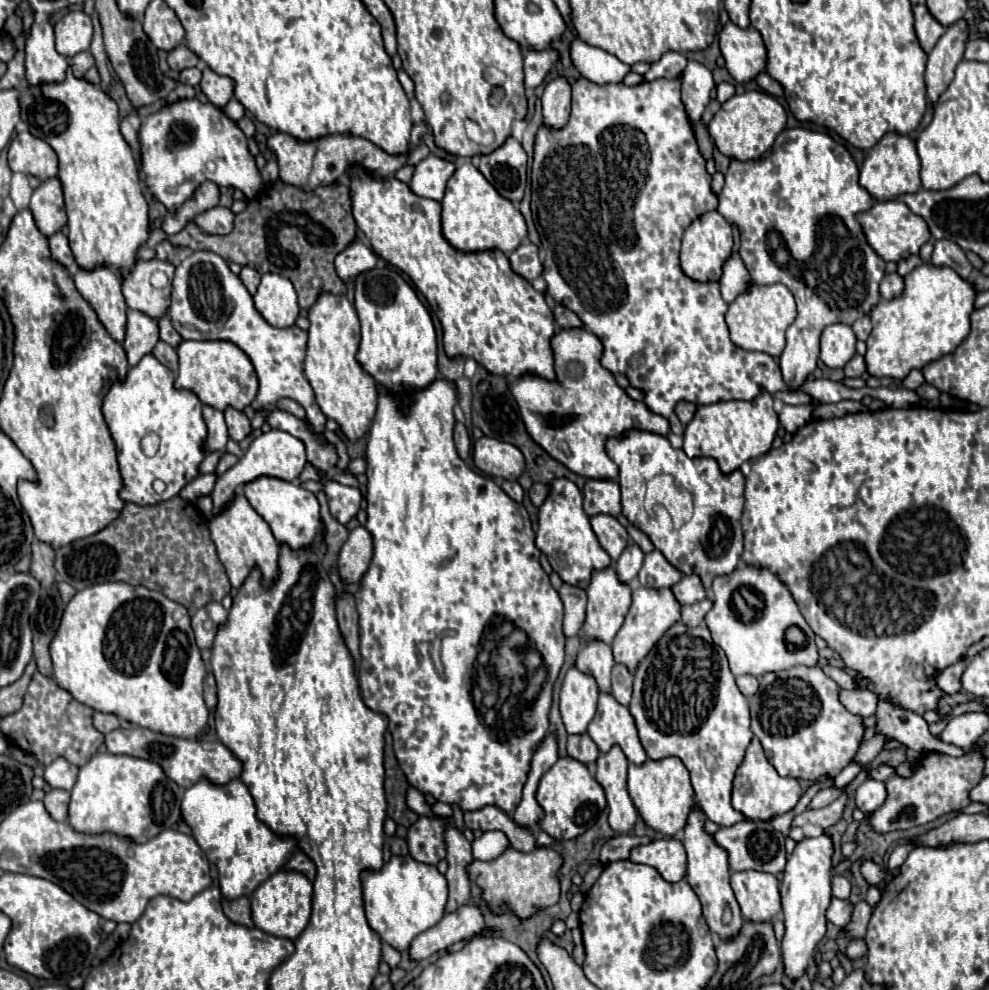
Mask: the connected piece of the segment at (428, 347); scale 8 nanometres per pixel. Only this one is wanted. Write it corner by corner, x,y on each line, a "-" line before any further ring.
379,259
371,273
361,273
355,279
355,309
361,321
357,361
375,379
379,391
407,399
437,379
437,339
431,315
417,293
399,271
387,267
391,265

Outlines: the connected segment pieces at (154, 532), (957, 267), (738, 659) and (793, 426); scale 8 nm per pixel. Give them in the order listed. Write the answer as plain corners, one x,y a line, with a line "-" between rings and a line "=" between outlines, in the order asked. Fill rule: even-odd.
181,497
145,507
125,503
119,521
113,521
103,533
55,551
59,579
77,591
101,581
125,581
129,585
145,585
153,591
159,585
163,595
181,603
189,613
195,613
205,603
221,601
231,591
207,521
195,503
=
935,239
933,241
933,257
931,263
933,265
945,265
951,267
953,271
957,271
963,279
969,279
971,275
971,263
967,261
963,249
959,249
959,245
955,245
953,241
947,239
=
739,565
731,575
717,577
711,587
713,607
705,615
705,623
711,631
711,639
719,645
727,659
731,673
761,677
771,671
785,671
795,665
815,667
819,661
815,633
803,619
795,599
787,587
767,569
757,569
751,565
-
797,625
807,637
805,649
791,649
785,643
785,629
=
809,403
809,405
785,405
783,411
779,413
779,423
789,431
789,433
795,433
799,427
803,427
809,419
811,419
811,411
815,409
817,405
815,403

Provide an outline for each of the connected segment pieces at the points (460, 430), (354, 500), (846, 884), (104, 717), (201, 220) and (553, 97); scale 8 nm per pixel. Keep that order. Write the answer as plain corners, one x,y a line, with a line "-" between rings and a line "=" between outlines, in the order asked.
463,423
455,425
455,445
457,445
459,457
467,459
469,451
471,451
471,439
469,439
469,433
467,433
467,429
465,429
=
327,479
325,481
325,495
329,501
329,511
331,515
341,523
347,525
359,511
361,503
361,493
355,487
345,487
337,481
=
842,875
831,879
832,895
836,898
847,900
851,894
851,883
=
93,713
93,727
99,733
109,733
111,729
119,727
119,719
115,715
109,715
109,713
=
217,205
215,209
197,215
195,223
205,235
229,235
233,229
233,213
231,209
=
559,77
545,85
543,101
543,125
549,129
563,129
569,121
569,107
571,107
571,87
567,79

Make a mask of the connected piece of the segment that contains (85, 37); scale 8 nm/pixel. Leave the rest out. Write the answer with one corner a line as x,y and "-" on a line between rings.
71,11
57,19
55,23
55,47
61,55
73,57
89,49
93,37
91,17
83,11

